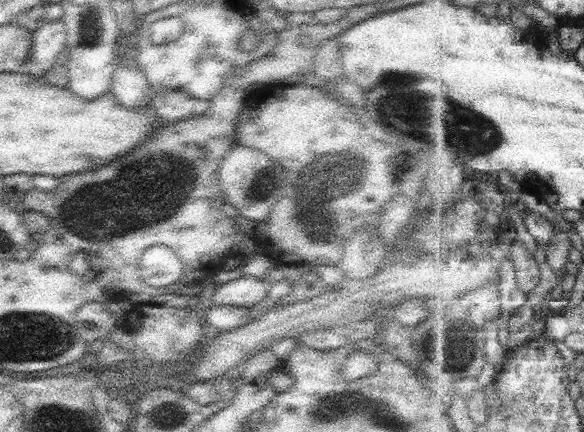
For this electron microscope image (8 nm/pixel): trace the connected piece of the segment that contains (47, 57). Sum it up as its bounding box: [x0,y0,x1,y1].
[23,21,66,77]

